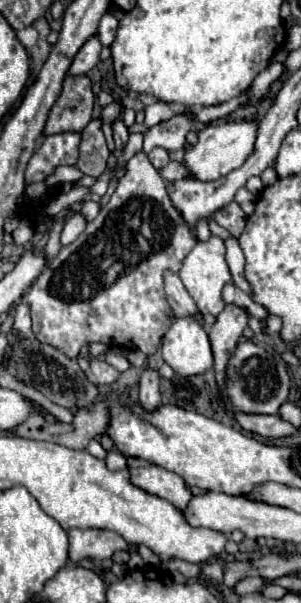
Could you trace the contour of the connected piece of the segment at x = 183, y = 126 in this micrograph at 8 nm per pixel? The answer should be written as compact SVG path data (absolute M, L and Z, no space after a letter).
M173 116L169 120L159 122L157 126L149 128L145 134L145 142L143 142L143 150L151 152L151 148L155 146L163 146L167 150L179 150L187 146L187 132L191 130L191 118L189 116Z

